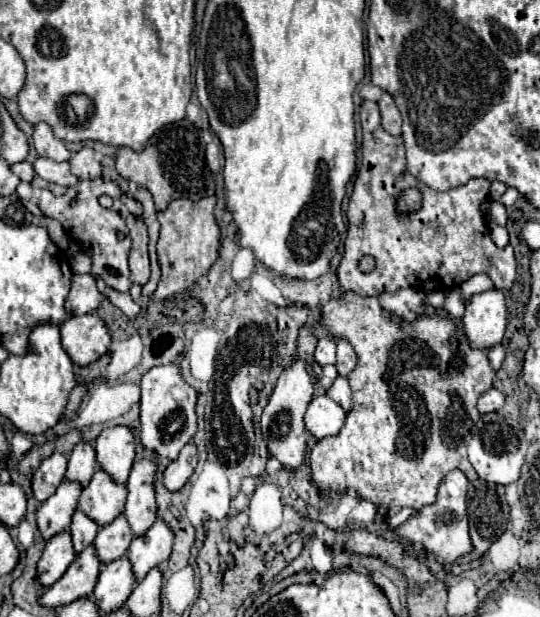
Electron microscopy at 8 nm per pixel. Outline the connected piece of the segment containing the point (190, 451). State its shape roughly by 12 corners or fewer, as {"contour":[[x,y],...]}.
{"contour":[[188,442],[164,472],[168,490],[180,490],[198,464],[198,450]]}

